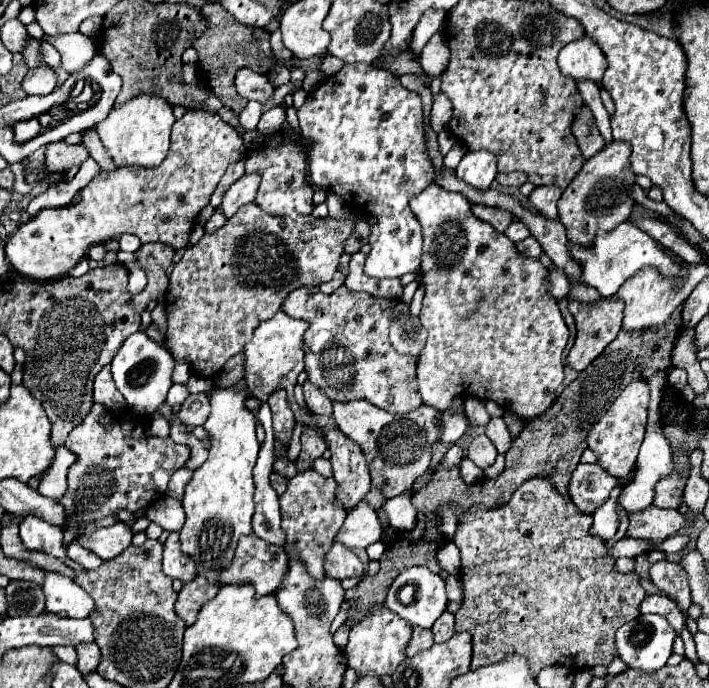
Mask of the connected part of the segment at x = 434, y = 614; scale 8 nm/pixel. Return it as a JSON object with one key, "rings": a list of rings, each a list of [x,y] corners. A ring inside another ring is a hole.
{"rings":[[[415,566],[411,570],[403,570],[391,584],[385,606],[395,612],[399,618],[407,620],[411,626],[431,628],[433,622],[445,612],[447,608],[447,594],[445,594],[445,582],[439,574],[433,574],[431,570],[423,566]],[[405,584],[415,584],[415,600],[411,604],[401,604],[397,598],[397,592]]]}

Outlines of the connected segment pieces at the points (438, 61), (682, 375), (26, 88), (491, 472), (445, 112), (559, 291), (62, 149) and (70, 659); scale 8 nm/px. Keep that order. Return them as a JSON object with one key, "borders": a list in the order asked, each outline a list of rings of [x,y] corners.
{"borders":[[[[435,34],[427,42],[427,46],[423,48],[423,52],[419,56],[419,64],[421,64],[423,72],[429,78],[433,78],[433,76],[439,76],[439,74],[445,72],[447,62],[449,62],[449,46],[447,46],[447,40],[441,34]]],[[[673,367],[669,372],[667,384],[678,391],[682,390],[687,384],[687,372],[682,368]]],[[[31,68],[31,70],[27,70],[27,74],[21,82],[21,88],[25,94],[45,96],[45,94],[53,92],[55,82],[57,82],[57,76],[55,76],[53,68]]],[[[499,454],[495,462],[493,462],[493,464],[490,467],[484,470],[484,477],[486,479],[497,478],[497,476],[499,476],[499,474],[503,472],[503,462],[505,462],[505,456],[503,456],[503,454]]],[[[439,92],[435,98],[433,98],[433,108],[431,108],[431,126],[433,130],[439,134],[447,128],[447,122],[451,120],[451,100]]],[[[551,266],[551,268],[549,268],[549,282],[551,282],[551,294],[553,294],[557,300],[567,296],[567,292],[569,292],[569,280],[565,278],[563,270]]],[[[61,140],[47,144],[45,158],[47,158],[47,172],[67,172],[73,166],[81,166],[89,158],[89,152],[81,144],[69,146]]],[[[53,646],[51,650],[53,650],[53,654],[55,654],[57,658],[61,658],[61,660],[67,662],[67,664],[75,664],[75,662],[77,662],[77,652],[75,652],[75,648],[71,648],[71,646]]]]}

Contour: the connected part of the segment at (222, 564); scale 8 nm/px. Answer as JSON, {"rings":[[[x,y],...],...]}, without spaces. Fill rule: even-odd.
{"rings":[[[217,388],[211,398],[211,414],[203,428],[211,436],[211,450],[207,462],[193,472],[193,478],[185,486],[183,508],[185,508],[185,526],[181,528],[181,550],[197,562],[197,576],[205,576],[211,584],[219,584],[219,574],[231,564],[231,558],[237,548],[237,540],[245,534],[251,534],[251,514],[255,510],[253,502],[253,466],[259,452],[259,442],[255,438],[255,416],[245,408],[245,392],[235,392],[231,388]]]}

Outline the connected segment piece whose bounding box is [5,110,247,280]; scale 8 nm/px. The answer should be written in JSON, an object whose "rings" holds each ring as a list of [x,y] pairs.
{"rings":[[[187,110],[183,118],[179,118],[173,124],[171,132],[171,148],[167,158],[161,162],[159,168],[135,168],[125,166],[117,168],[113,172],[101,172],[97,178],[93,178],[83,188],[83,200],[65,206],[65,208],[53,208],[53,210],[41,210],[37,216],[33,216],[29,222],[21,224],[7,240],[7,260],[9,264],[23,276],[33,280],[55,280],[87,256],[89,246],[101,244],[105,240],[117,238],[121,234],[135,234],[141,238],[141,244],[147,242],[161,242],[171,248],[183,248],[187,246],[189,232],[195,226],[197,214],[209,204],[209,196],[213,194],[215,186],[219,184],[221,176],[225,174],[227,166],[231,162],[237,162],[245,156],[247,148],[243,144],[243,138],[237,134],[237,130],[229,124],[225,124],[217,114],[203,112],[203,110]]]}

